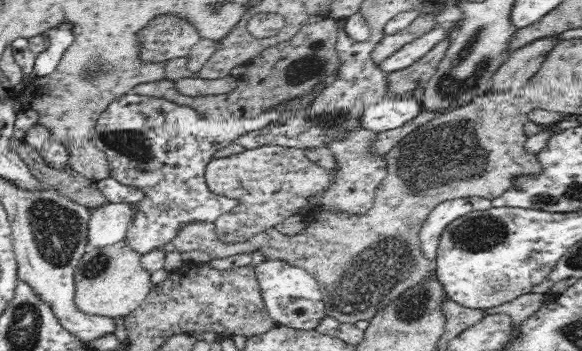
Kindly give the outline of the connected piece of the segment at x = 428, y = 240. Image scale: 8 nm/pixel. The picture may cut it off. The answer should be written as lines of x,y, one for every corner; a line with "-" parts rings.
455,198
439,203
425,219
419,231
419,241
422,253
430,261
435,261
439,239
445,227
462,215
473,211
469,198

